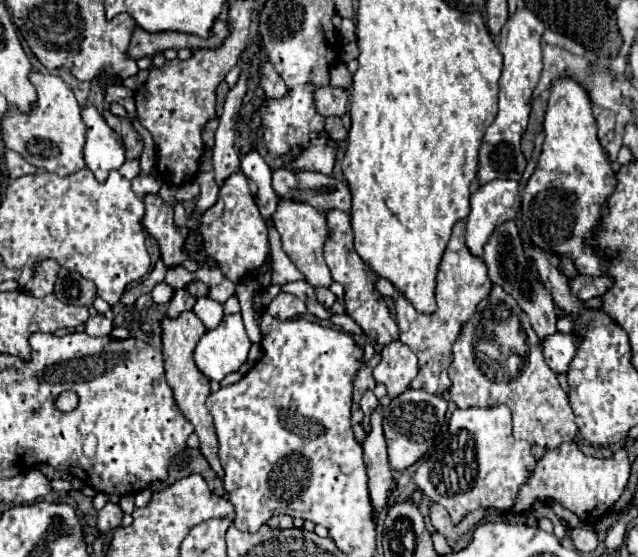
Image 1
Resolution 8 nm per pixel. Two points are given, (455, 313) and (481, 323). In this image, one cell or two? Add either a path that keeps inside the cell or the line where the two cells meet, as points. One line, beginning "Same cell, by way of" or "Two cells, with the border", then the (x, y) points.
Two cells, with the border (448, 369), (453, 360), (454, 344), (460, 337), (464, 324), (473, 318), (478, 304), (490, 295), (493, 286)

